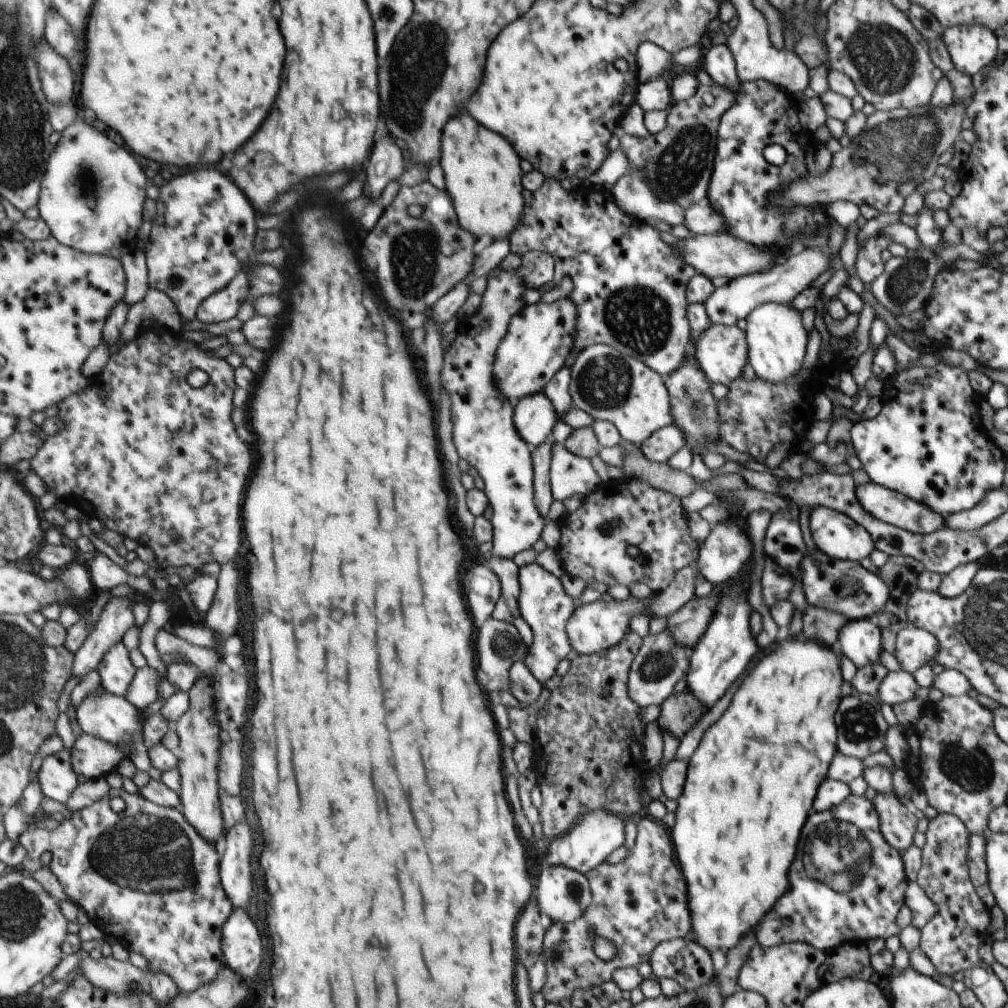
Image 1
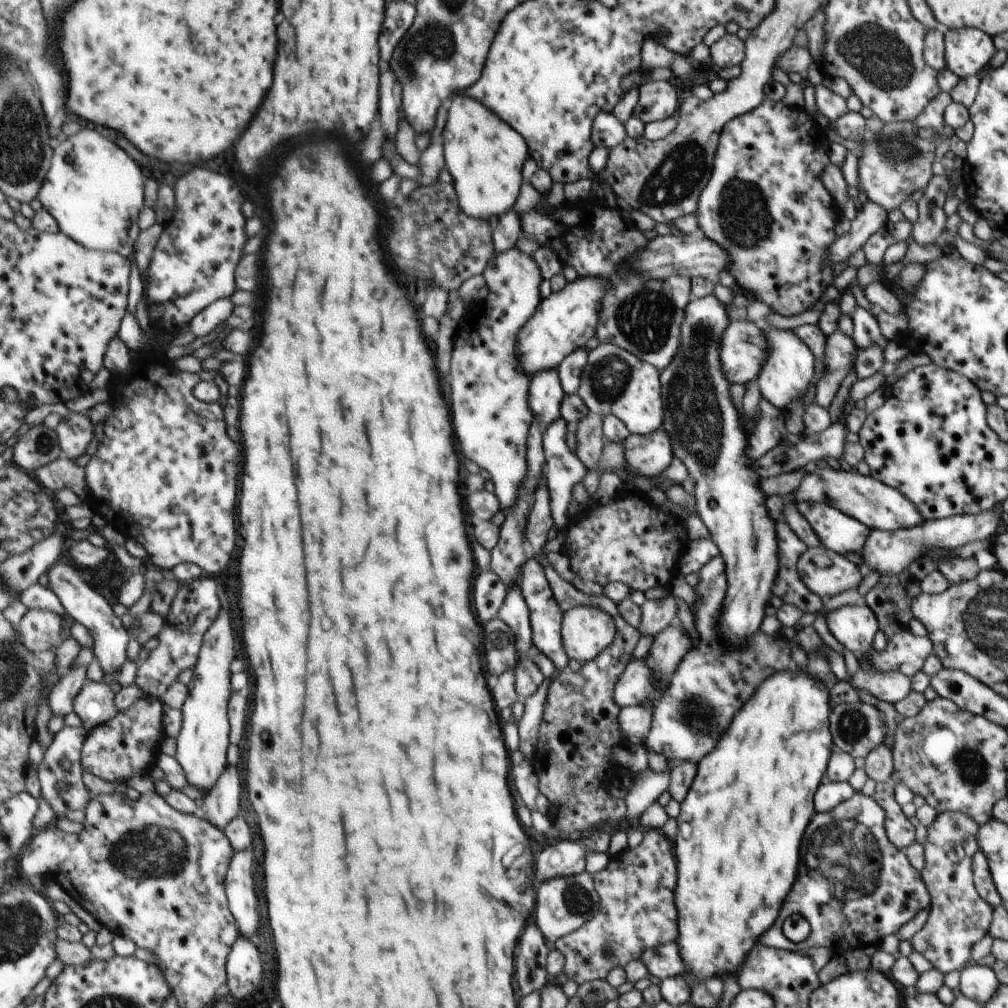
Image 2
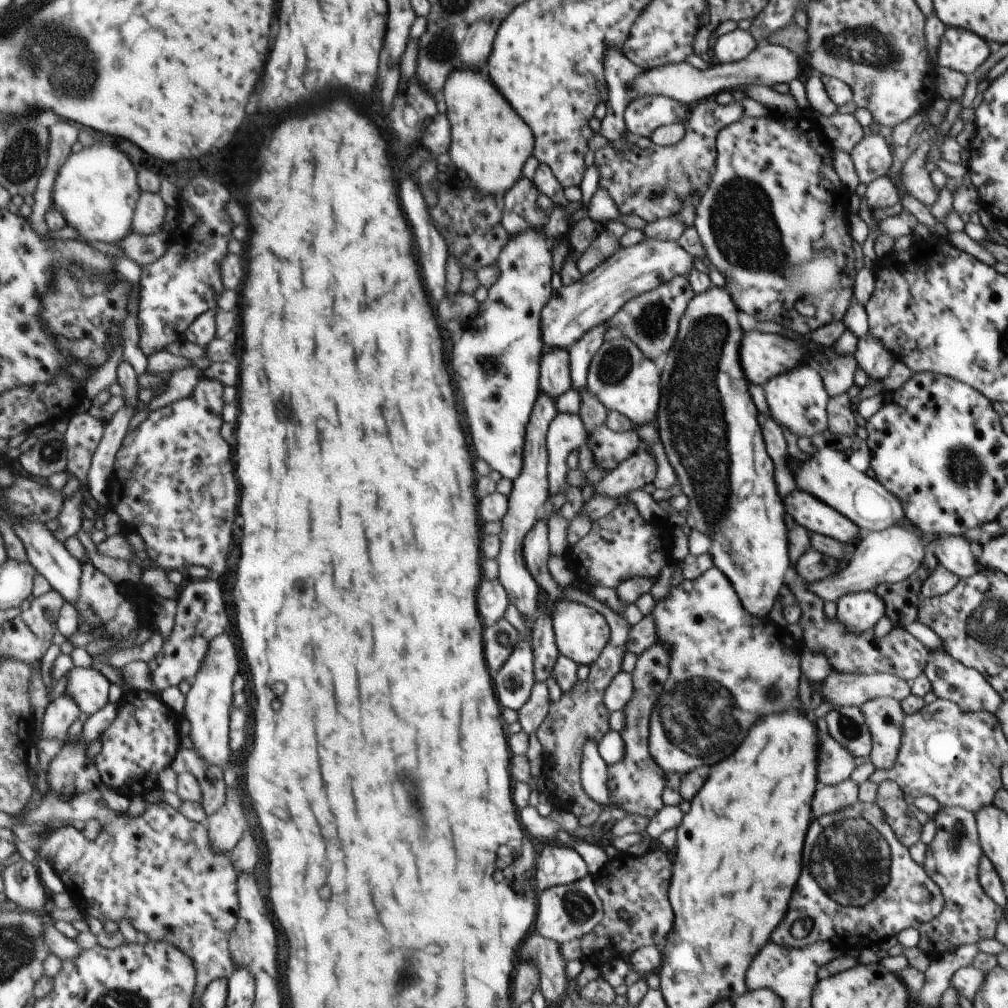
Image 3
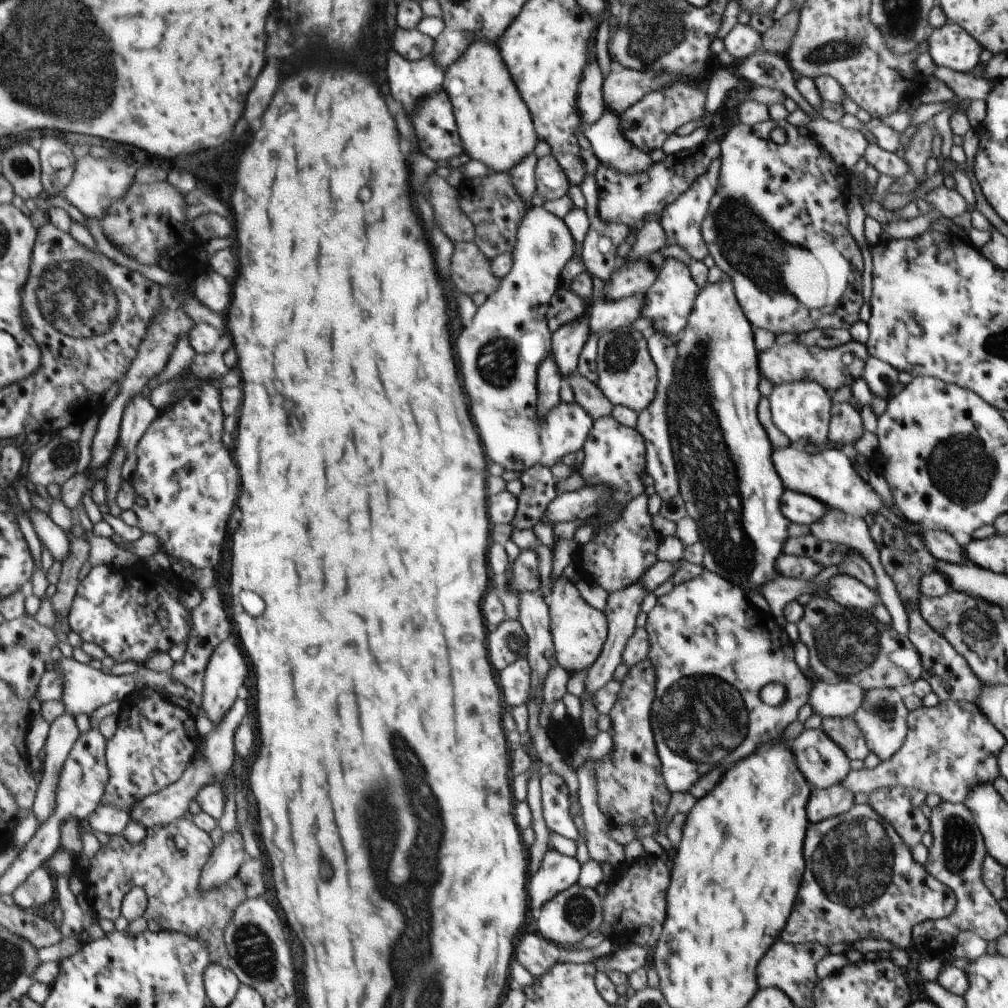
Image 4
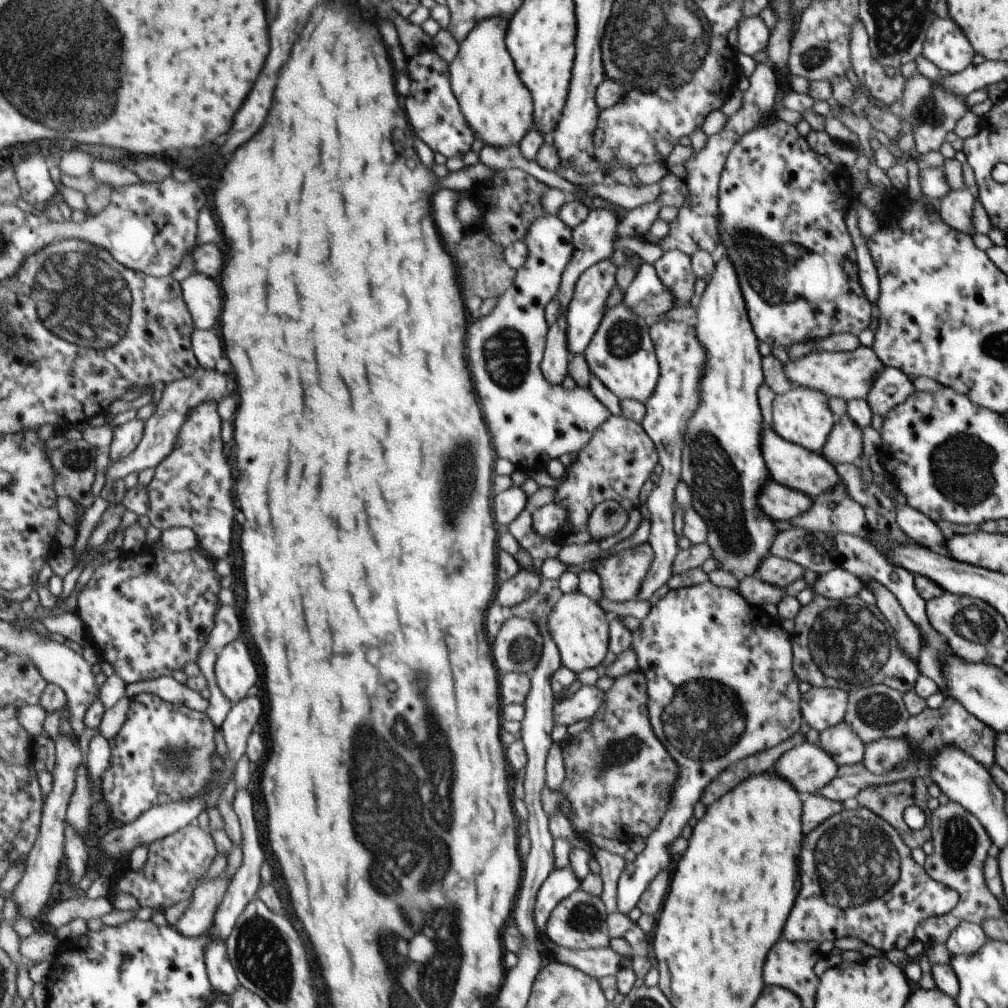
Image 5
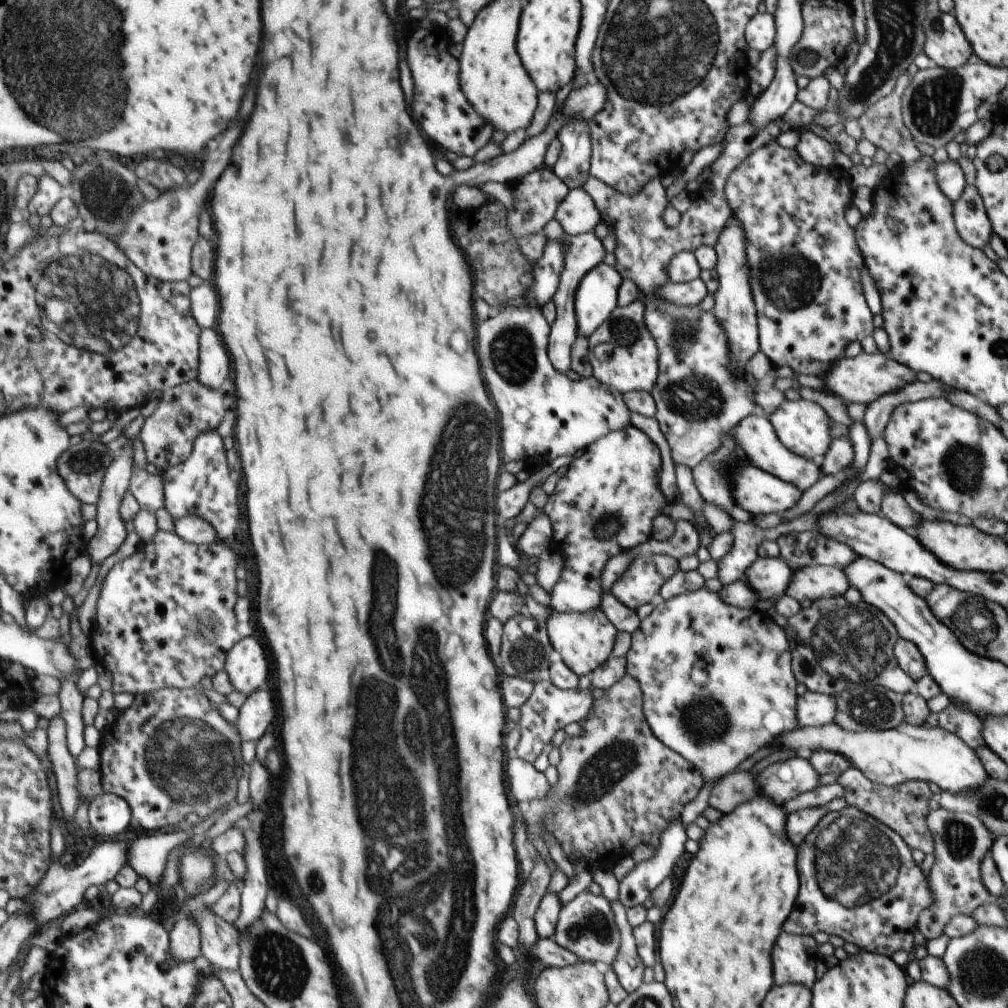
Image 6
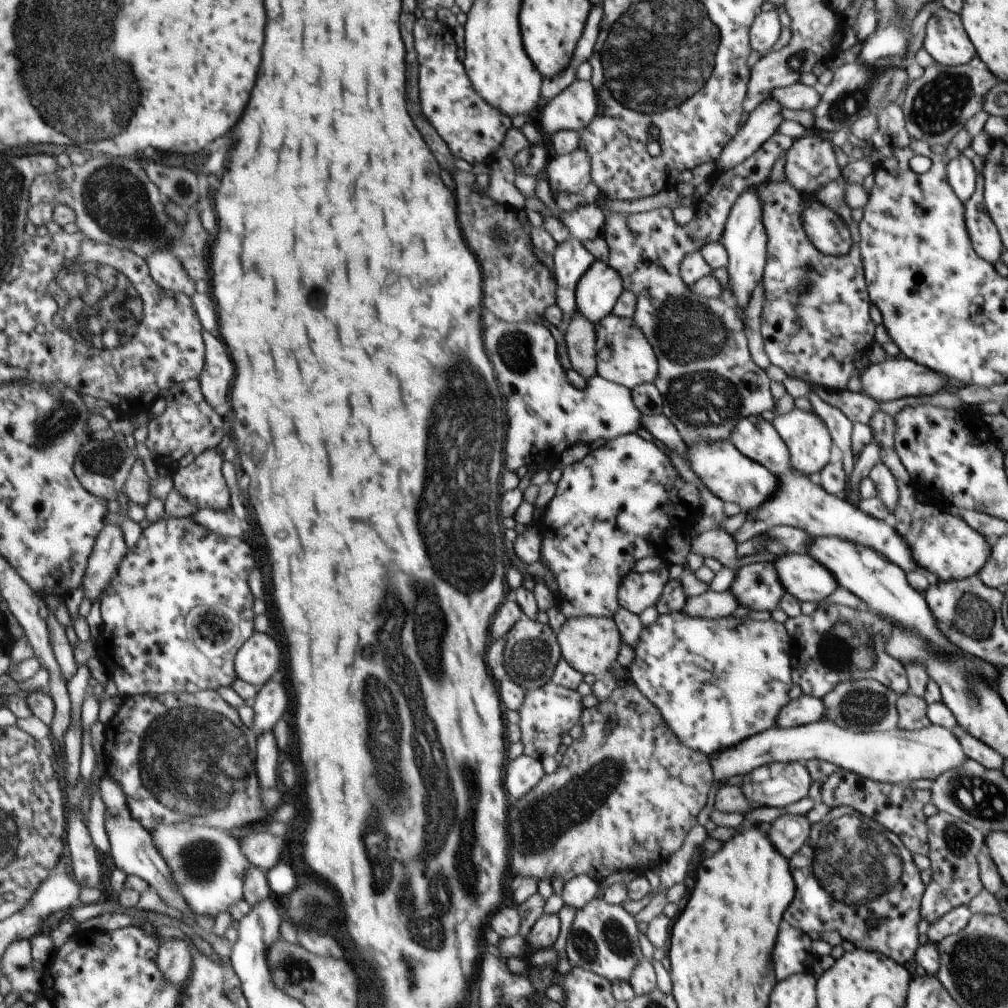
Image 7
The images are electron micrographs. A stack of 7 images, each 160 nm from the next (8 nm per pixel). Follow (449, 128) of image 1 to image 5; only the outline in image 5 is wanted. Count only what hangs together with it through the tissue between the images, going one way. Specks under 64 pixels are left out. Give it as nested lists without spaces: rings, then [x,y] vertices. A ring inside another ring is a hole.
[[[503,17],[481,21],[461,42],[459,54],[450,66],[452,87],[464,115],[483,143],[491,146],[519,146],[536,122],[535,100],[523,84],[507,46],[509,25],[510,21]]]

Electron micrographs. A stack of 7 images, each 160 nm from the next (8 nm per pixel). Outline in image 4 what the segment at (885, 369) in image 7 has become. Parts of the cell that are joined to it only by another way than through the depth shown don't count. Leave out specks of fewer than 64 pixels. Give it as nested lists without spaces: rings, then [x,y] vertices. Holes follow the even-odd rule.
[[[853,339],[832,349],[822,349],[818,346],[806,347],[797,342],[790,342],[784,346],[773,343],[768,349],[762,351],[760,369],[763,376],[774,385],[813,381],[834,392],[842,387],[850,387],[854,381],[862,378],[867,358],[868,352],[865,345]]]

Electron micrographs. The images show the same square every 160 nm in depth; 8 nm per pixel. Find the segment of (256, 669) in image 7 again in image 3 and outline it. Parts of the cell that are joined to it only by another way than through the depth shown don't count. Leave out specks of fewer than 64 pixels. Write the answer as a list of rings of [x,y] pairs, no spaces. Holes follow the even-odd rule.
[[[220,634],[211,642],[208,653],[203,661],[191,687],[186,694],[185,718],[191,721],[191,740],[193,750],[213,765],[228,766],[229,758],[233,757],[230,747],[230,728],[232,724],[232,711],[234,710],[233,691],[236,689],[233,682],[241,670],[239,652],[229,634]]]

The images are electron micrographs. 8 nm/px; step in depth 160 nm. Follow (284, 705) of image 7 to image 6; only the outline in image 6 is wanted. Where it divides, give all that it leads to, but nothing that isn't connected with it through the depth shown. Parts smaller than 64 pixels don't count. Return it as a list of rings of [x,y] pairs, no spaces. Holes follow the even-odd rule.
[[[257,689],[247,696],[241,706],[236,725],[243,740],[251,745],[265,736],[275,718],[277,718],[277,704],[273,692]]]

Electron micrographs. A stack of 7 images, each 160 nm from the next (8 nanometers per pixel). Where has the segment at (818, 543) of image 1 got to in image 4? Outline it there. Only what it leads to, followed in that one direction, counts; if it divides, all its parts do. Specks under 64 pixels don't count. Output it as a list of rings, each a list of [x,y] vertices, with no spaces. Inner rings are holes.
[[[785,489],[785,496],[780,496],[780,511],[789,522],[808,526],[823,516],[825,506],[816,498]]]

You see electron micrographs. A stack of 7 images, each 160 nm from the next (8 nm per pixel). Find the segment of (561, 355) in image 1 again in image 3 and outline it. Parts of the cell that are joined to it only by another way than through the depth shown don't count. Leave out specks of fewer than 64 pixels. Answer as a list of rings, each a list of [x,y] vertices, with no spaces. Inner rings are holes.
[[[645,238],[629,247],[618,246],[610,257],[584,277],[553,291],[552,298],[541,311],[543,350],[567,349],[584,332],[611,319],[630,298],[651,291],[673,277],[686,277],[693,270],[691,257],[673,241]]]

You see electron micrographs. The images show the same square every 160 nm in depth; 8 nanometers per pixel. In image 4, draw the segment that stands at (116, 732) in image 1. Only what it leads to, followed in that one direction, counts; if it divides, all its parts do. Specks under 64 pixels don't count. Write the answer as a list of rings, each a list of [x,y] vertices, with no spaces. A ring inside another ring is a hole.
[[[62,657],[55,661],[51,661],[51,668],[58,669],[64,682],[64,693],[62,701],[66,706],[66,712],[77,716],[80,714],[93,714],[99,706],[109,704],[113,700],[122,701],[128,694],[139,690],[146,691],[164,691],[169,695],[185,696],[188,686],[184,682],[179,682],[171,673],[156,672],[146,667],[139,667],[135,673],[130,675],[113,676],[107,670],[95,669],[89,664],[81,664],[75,657]]]

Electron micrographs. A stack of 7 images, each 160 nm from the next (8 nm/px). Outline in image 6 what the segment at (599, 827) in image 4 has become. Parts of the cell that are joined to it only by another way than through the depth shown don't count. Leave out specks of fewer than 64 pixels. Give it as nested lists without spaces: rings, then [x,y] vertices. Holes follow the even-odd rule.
[[[611,902],[614,921],[620,934],[620,945],[612,962],[611,970],[616,974],[617,980],[627,993],[637,990],[643,980],[643,963],[636,951],[636,944],[632,935],[632,927],[625,919],[626,908],[619,902]]]

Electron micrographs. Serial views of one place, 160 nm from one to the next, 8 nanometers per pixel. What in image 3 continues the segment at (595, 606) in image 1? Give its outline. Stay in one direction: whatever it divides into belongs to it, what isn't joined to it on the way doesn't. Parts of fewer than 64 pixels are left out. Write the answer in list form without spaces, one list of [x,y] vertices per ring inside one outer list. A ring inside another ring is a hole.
[[[559,599],[553,600],[553,602],[554,609],[550,617],[558,654],[572,660],[576,665],[589,666],[591,663],[595,663],[611,638],[611,627],[605,616],[589,605]]]

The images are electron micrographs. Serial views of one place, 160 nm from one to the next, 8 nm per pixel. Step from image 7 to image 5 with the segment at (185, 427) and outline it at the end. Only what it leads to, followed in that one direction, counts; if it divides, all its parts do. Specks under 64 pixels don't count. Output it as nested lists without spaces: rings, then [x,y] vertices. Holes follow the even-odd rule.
[[[199,366],[193,376],[169,383],[161,388],[162,398],[159,404],[154,407],[152,415],[146,420],[143,440],[133,454],[118,460],[116,463],[109,462],[104,472],[106,481],[123,478],[131,472],[139,472],[145,468],[157,468],[176,450],[180,430],[186,424],[191,411],[203,403],[219,404],[227,394],[229,380],[221,372]]]

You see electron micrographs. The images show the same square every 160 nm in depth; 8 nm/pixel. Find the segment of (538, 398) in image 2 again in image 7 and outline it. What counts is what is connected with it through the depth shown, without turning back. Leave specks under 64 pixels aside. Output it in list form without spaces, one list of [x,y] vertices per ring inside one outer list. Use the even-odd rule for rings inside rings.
[[[595,259],[576,282],[576,310],[595,324],[612,311],[623,291],[623,279],[616,269]]]

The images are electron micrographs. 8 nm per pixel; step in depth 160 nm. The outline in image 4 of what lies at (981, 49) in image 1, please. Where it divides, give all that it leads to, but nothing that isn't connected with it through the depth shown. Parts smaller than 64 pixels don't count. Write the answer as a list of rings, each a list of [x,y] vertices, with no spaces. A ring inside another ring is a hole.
[[[954,22],[932,29],[926,44],[926,51],[937,67],[969,73],[971,68],[978,66],[980,43]]]

